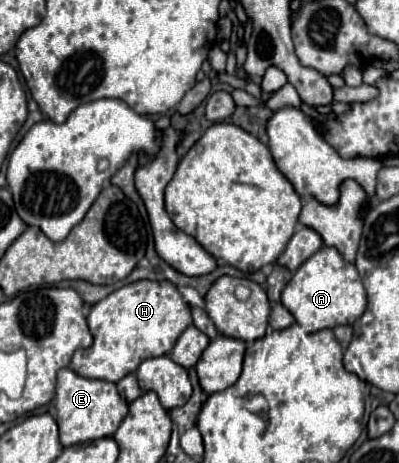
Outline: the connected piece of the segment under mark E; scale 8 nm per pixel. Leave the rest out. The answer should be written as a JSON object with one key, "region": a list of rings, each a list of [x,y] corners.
{"region":[[[65,367],[57,373],[55,409],[57,409],[59,441],[63,447],[71,447],[101,437],[113,437],[115,431],[119,429],[119,423],[127,417],[129,405],[119,395],[115,383],[101,381],[101,379],[87,379]]]}

